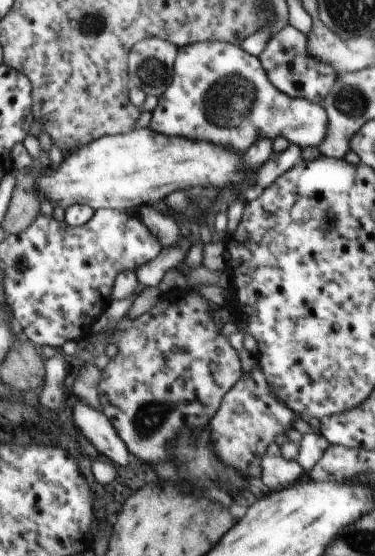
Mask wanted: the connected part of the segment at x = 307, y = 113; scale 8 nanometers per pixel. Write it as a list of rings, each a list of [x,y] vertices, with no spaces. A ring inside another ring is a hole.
[[[197,42],[178,48],[174,61],[174,81],[158,99],[158,106],[152,111],[149,129],[169,138],[185,138],[193,141],[206,141],[218,146],[231,148],[242,154],[257,140],[274,140],[285,137],[290,144],[300,148],[316,147],[326,134],[328,117],[323,105],[305,98],[292,98],[279,91],[267,77],[260,59],[245,52],[241,46],[229,42]]]

